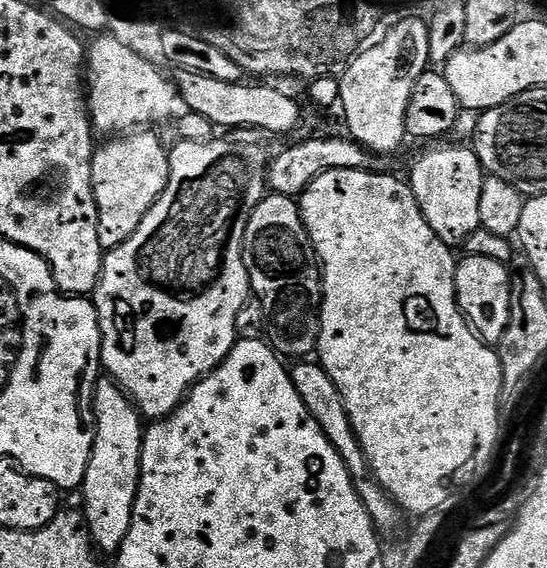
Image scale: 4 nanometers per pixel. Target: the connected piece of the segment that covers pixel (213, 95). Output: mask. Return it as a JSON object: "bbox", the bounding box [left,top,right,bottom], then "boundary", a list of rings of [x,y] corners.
{"bbox":[175,68,301,133],"boundary":[[[178,68],[175,84],[184,108],[209,119],[214,127],[225,129],[262,129],[265,133],[289,133],[301,121],[301,109],[293,97],[288,97],[273,85],[247,85],[224,82],[209,74]]]}

